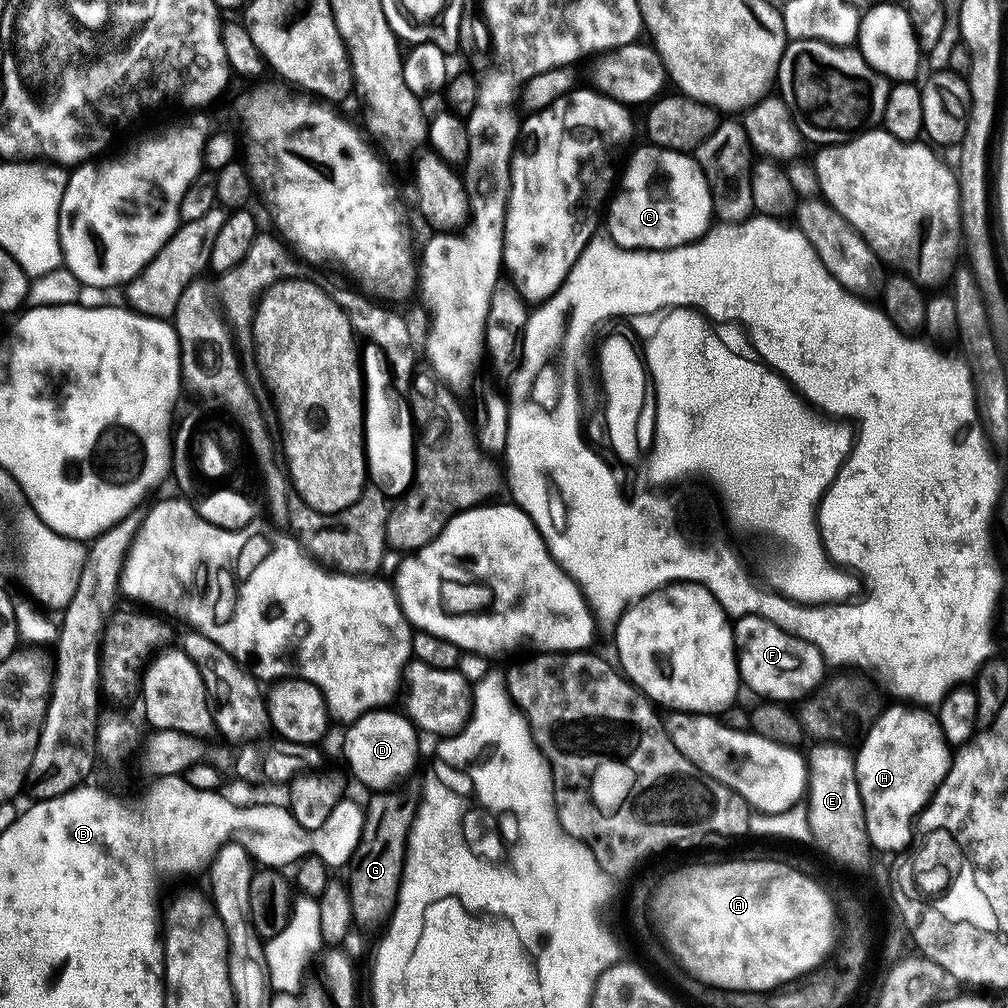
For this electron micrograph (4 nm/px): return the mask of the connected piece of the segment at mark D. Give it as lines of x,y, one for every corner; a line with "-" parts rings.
387,707
373,708
364,712
358,719
347,725
348,733
344,736
344,760
352,771
352,776
360,784
365,784
373,793
386,792
400,786
404,779
411,774
420,756
420,740
418,729
403,711
388,712

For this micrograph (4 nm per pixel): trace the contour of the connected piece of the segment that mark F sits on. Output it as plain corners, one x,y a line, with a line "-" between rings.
741,616
735,621
734,635
736,637
736,664
740,667
740,679
743,687
757,692
757,697
767,698
772,702
799,701
809,694
815,693
826,679
826,661
824,655
810,642
791,636
786,630
774,626
761,616

